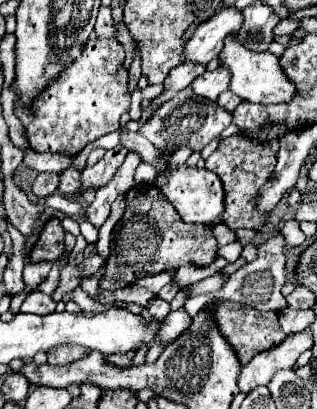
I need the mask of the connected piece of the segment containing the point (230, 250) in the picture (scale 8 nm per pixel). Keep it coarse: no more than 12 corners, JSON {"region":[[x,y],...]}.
{"region":[[241,242],[219,248],[219,256],[227,262],[237,262],[241,258]]}

